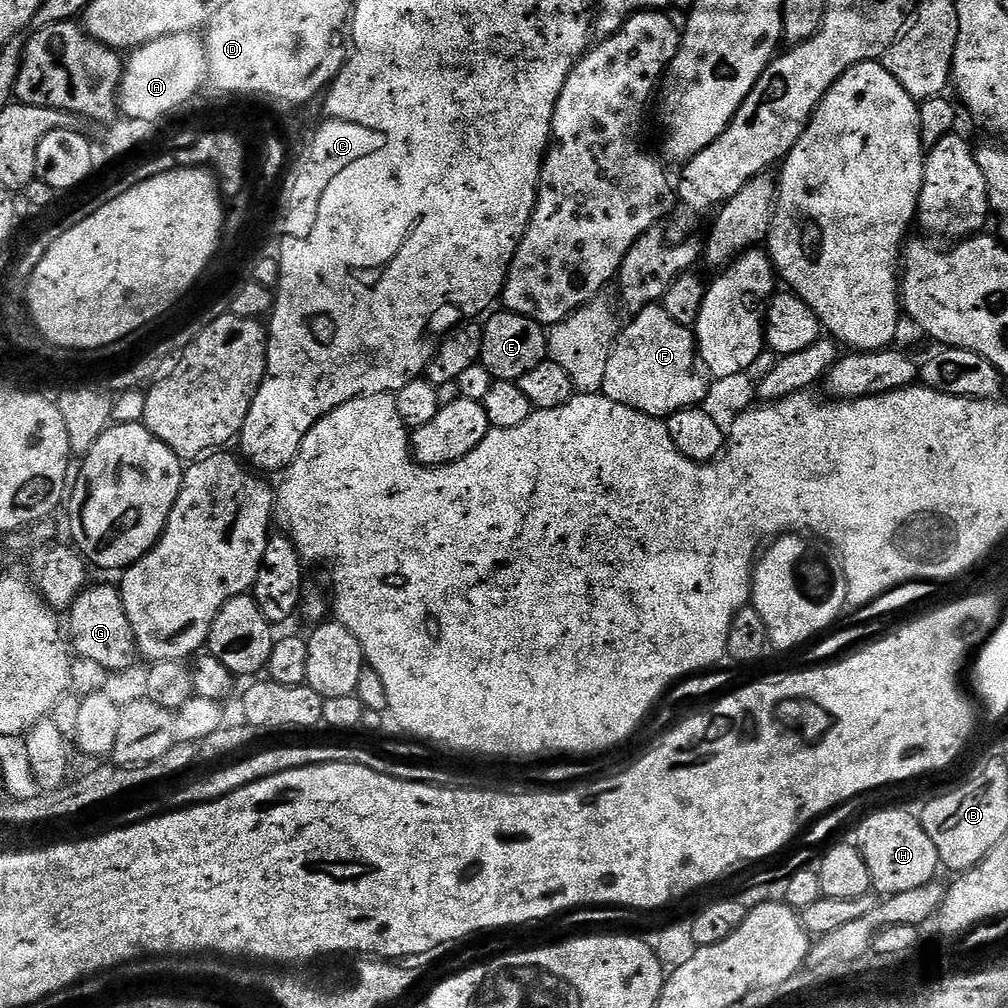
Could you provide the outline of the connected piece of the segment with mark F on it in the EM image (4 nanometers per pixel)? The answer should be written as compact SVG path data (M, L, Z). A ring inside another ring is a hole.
M663 303L651 304L631 317L629 324L623 325L616 337L610 358L606 362L606 378L602 395L613 400L615 404L630 406L630 410L638 410L647 416L667 418L674 412L703 405L707 396L709 381L696 373L698 369L698 349L692 328L682 326L666 314Z

